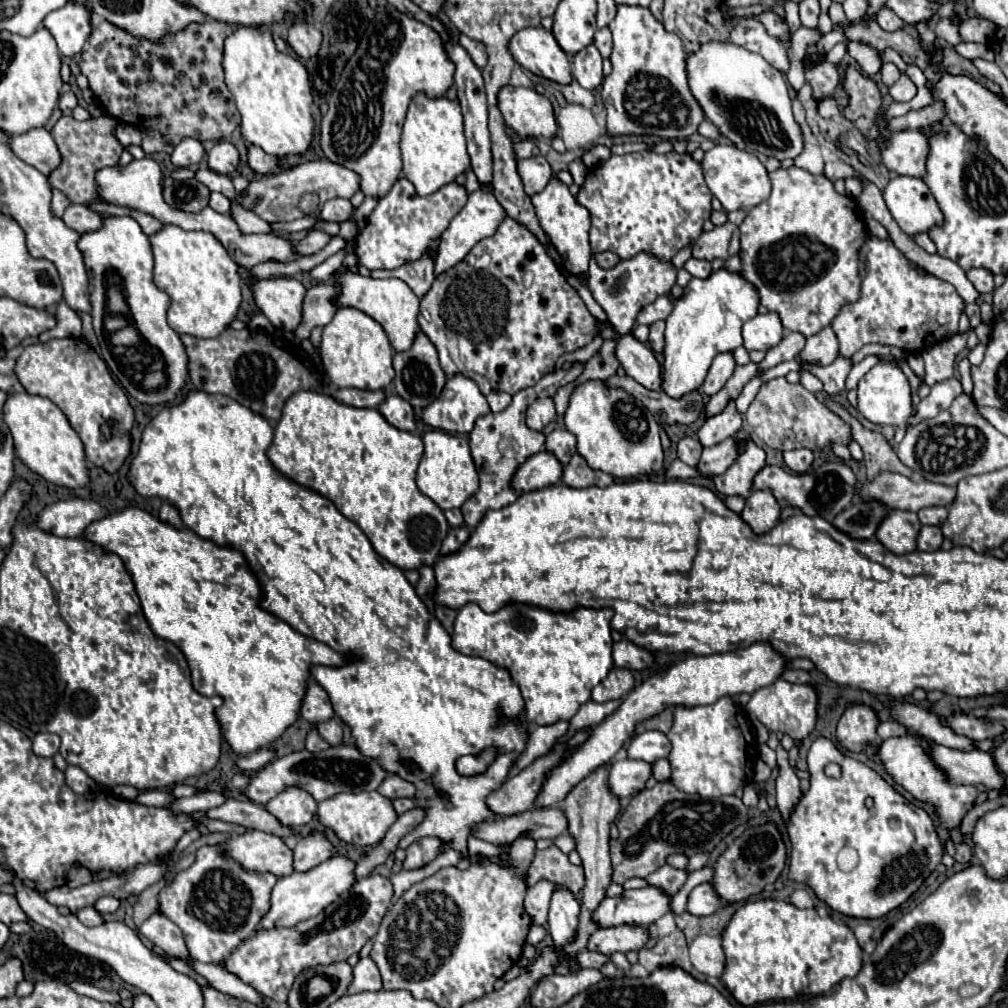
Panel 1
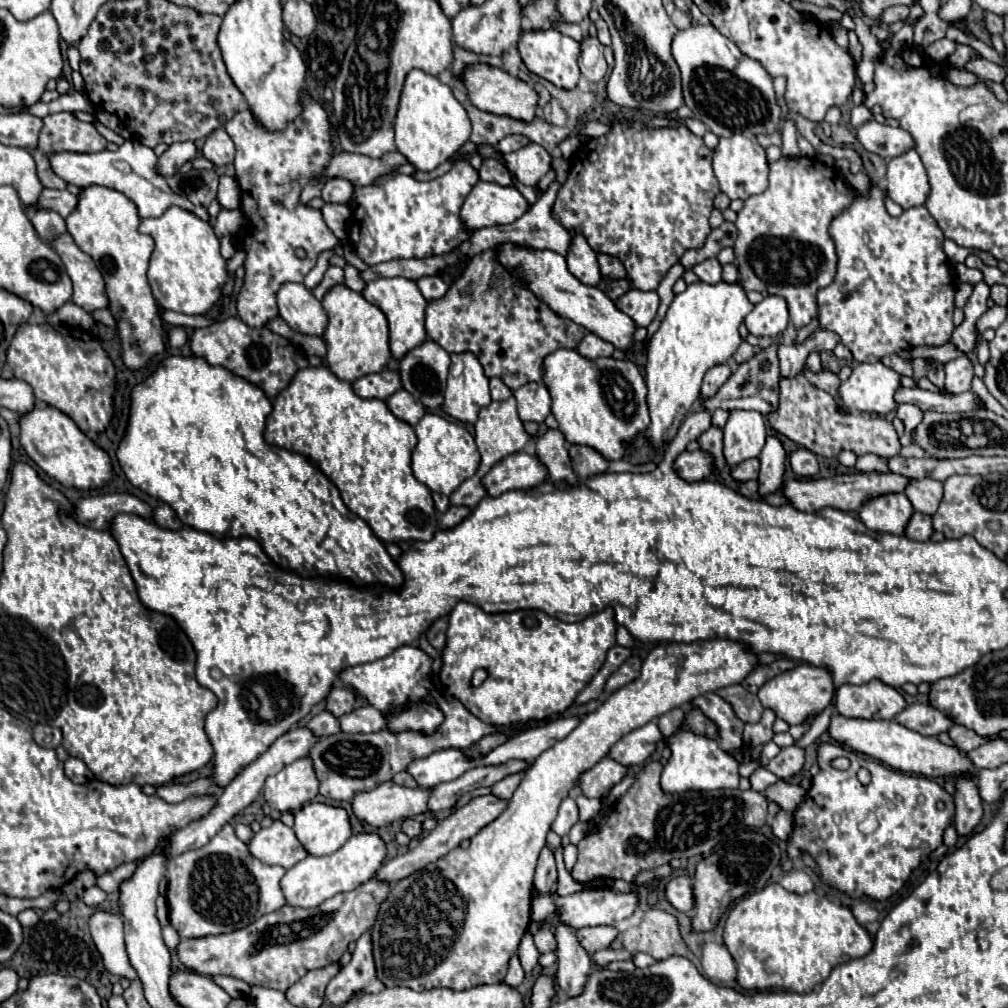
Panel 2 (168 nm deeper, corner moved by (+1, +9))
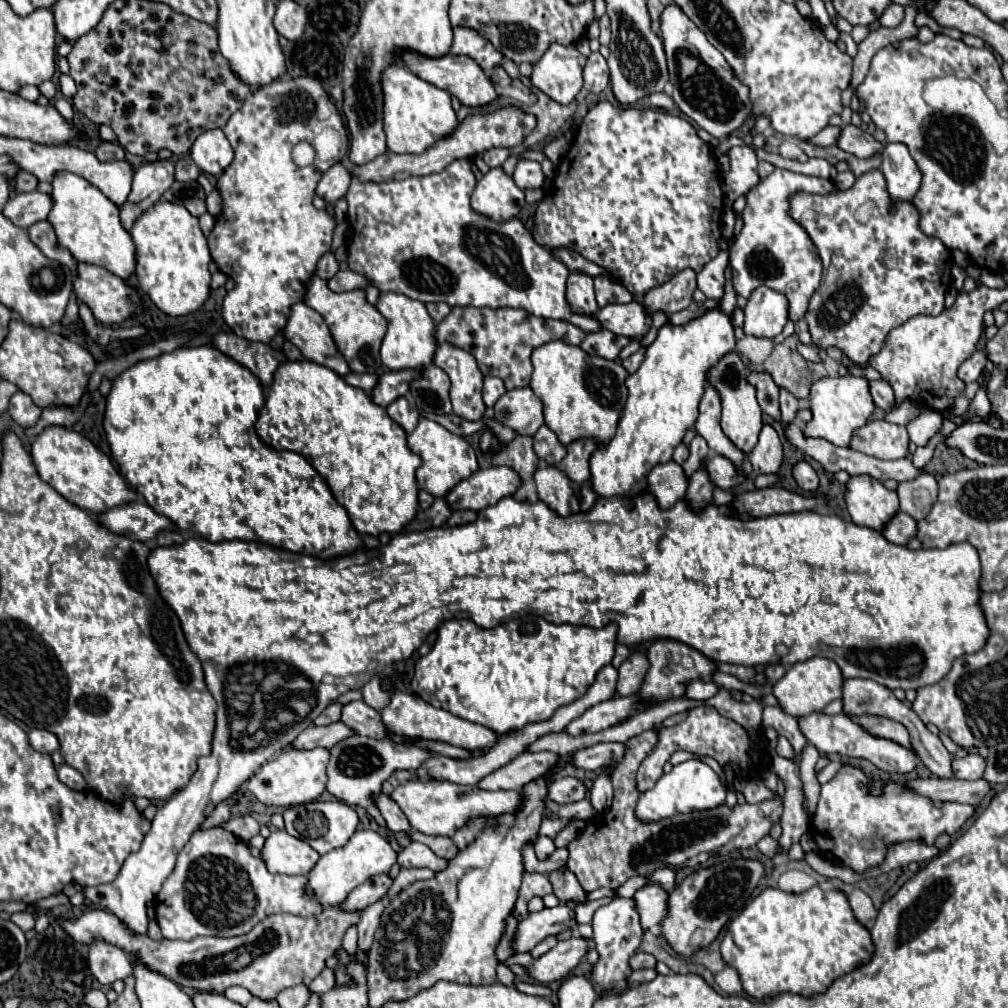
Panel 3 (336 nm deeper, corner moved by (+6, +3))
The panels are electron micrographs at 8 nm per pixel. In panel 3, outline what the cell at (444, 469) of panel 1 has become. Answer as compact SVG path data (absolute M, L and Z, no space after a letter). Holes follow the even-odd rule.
M421 418L417 428L407 436L407 444L423 460L423 464L417 468L417 484L421 490L433 496L445 496L457 482L469 478L471 474L479 470L477 454L471 448L471 444L465 438L451 434L447 428L443 428L435 420Z

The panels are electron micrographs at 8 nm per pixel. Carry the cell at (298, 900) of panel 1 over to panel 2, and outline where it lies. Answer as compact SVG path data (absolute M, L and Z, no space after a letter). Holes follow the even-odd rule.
M356 834L346 840L346 844L328 856L306 856L300 864L286 870L284 878L280 880L284 898L288 906L296 908L316 908L324 900L354 890L362 882L366 882L370 876L376 874L376 870L382 866L382 860L386 856L386 846L378 834Z

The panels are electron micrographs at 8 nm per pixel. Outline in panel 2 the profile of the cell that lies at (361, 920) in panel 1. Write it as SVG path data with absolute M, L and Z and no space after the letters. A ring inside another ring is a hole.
M372 876L358 888L336 894L316 908L304 910L284 906L230 934L184 938L178 944L178 956L188 970L198 974L228 974L248 984L286 992L308 970L338 962L340 956L348 950L348 944L356 942L366 930L374 926L380 904L386 900L388 892L388 882Z

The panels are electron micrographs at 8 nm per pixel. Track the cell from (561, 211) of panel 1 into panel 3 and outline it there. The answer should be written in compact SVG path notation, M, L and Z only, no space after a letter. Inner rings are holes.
M579 272L569 274L569 278L567 278L567 304L571 306L571 312L575 312L575 314L583 314L583 316L597 314L599 306L595 302L591 276L579 274Z

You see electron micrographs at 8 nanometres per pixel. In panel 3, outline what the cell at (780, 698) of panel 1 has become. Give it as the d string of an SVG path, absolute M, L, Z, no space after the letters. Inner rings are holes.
M815 656L809 658L807 662L797 662L793 664L785 676L773 686L773 694L779 700L779 706L799 718L799 716L807 716L811 712L821 712L829 702L841 698L841 686L843 686L843 674L839 670L839 666L835 662L831 662L829 658L823 656Z

